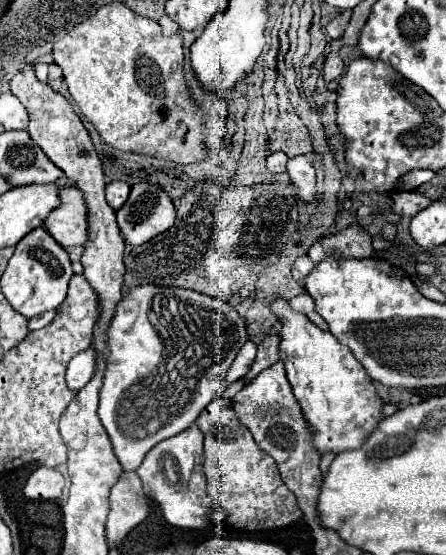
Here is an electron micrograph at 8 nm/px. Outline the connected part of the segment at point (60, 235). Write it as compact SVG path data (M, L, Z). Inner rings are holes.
M79 189L67 191L61 207L45 219L43 227L63 247L85 245L89 241L89 207L85 195Z

